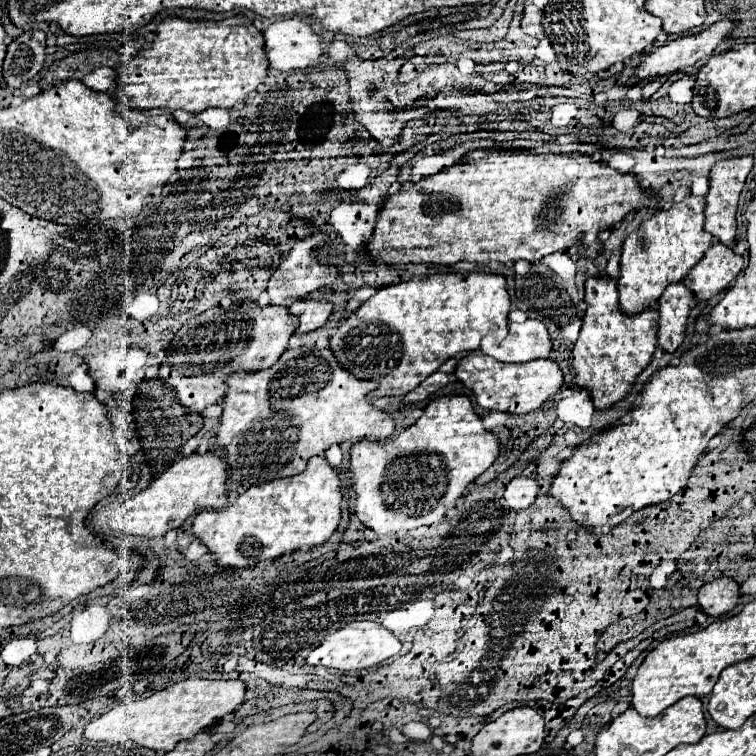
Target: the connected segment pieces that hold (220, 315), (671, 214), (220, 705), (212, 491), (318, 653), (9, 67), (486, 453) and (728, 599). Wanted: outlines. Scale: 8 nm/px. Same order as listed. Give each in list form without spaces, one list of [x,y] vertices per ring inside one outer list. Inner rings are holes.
[[[246,302],[232,304],[230,308],[210,308],[200,316],[186,322],[178,336],[184,336],[182,346],[168,348],[160,364],[160,380],[172,388],[178,402],[190,410],[200,412],[212,404],[220,404],[226,378],[232,372],[260,372],[276,364],[288,348],[298,320],[284,306],[248,306]]]
[[[688,194],[684,200],[674,202],[670,210],[656,210],[652,218],[644,220],[622,246],[618,294],[622,312],[640,312],[646,304],[656,302],[666,284],[680,282],[690,268],[712,246],[712,234],[704,230],[704,196]]]
[[[182,680],[164,690],[154,692],[142,700],[124,700],[116,704],[112,710],[92,720],[84,728],[84,736],[96,742],[108,744],[126,744],[134,742],[138,746],[168,752],[180,740],[190,740],[204,728],[218,722],[224,714],[234,712],[238,704],[244,702],[246,686],[240,680]]]
[[[190,454],[174,462],[160,478],[156,478],[146,490],[126,500],[112,510],[110,528],[126,532],[130,536],[162,538],[166,532],[176,530],[184,520],[200,510],[218,510],[226,504],[226,464],[214,454]]]
[[[368,620],[350,622],[344,628],[330,634],[318,648],[314,648],[310,652],[310,656],[306,658],[306,662],[312,666],[324,666],[324,668],[360,670],[360,668],[370,668],[374,664],[380,664],[380,662],[396,656],[400,652],[400,648],[402,648],[400,640],[392,632],[382,628],[382,624],[368,622]]]
[[[40,28],[24,30],[8,44],[4,58],[4,82],[18,88],[22,82],[32,80],[44,66],[46,34]]]
[[[440,396],[434,398],[424,414],[402,434],[388,442],[370,442],[362,440],[350,450],[350,480],[356,492],[356,516],[358,520],[372,528],[376,534],[394,534],[408,532],[412,528],[430,526],[442,520],[444,512],[456,504],[464,494],[466,486],[476,480],[486,468],[498,458],[498,440],[488,430],[484,430],[478,414],[472,408],[468,396]]]
[[[716,578],[712,582],[706,582],[698,590],[698,604],[704,614],[708,616],[724,616],[730,612],[738,598],[740,598],[740,586],[732,578]]]

